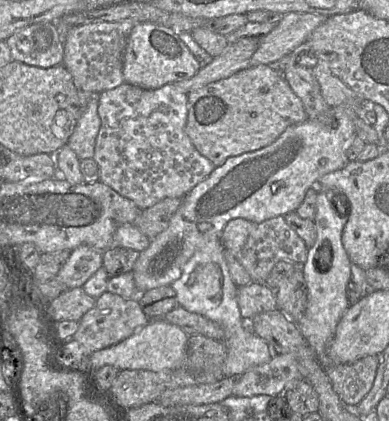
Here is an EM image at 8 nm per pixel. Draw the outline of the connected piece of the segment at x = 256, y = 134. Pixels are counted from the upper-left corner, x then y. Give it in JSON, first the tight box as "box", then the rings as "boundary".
{"box":[186,65,307,167],"boundary":[[[258,65],[187,93],[186,133],[197,151],[219,167],[229,158],[272,144],[289,126],[307,121],[301,99],[274,65]]]}

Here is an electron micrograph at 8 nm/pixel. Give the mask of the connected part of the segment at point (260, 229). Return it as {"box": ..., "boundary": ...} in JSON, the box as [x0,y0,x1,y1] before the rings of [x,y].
{"box":[221,216,307,284],"boundary":[[[283,216],[260,223],[244,219],[231,220],[223,229],[221,242],[226,253],[237,259],[251,277],[252,282],[262,284],[278,262],[288,261],[301,266],[307,259],[306,244],[286,223]]]}

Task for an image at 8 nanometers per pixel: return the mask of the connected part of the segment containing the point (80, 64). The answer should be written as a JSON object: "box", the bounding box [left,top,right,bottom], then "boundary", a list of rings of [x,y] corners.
{"box":[63,21,137,94],"boundary":[[[103,21],[69,28],[64,42],[63,65],[72,74],[78,90],[85,94],[100,94],[125,83],[123,76],[124,53],[128,37],[137,21]]]}

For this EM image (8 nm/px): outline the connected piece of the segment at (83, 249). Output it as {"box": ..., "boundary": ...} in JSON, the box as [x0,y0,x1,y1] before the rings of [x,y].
{"box":[55,245,103,289],"boundary":[[[86,245],[75,248],[55,278],[67,289],[82,287],[103,266],[102,253]]]}

